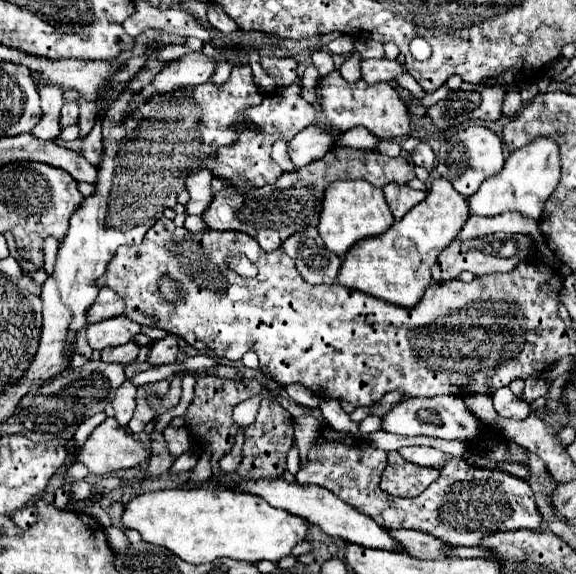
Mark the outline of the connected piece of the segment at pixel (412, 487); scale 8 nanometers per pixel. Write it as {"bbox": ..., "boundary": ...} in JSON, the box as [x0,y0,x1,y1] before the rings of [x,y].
{"bbox":[380,453,436,497],"boundary":[[[396,453],[396,463],[386,465],[380,487],[382,491],[396,497],[418,497],[436,477],[436,469],[420,467],[416,463],[402,459],[402,455]]]}

